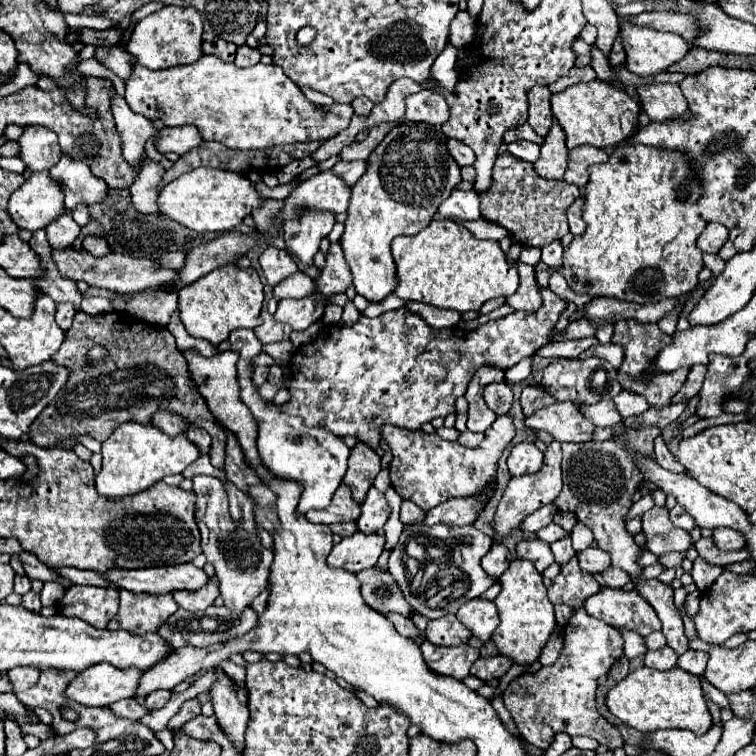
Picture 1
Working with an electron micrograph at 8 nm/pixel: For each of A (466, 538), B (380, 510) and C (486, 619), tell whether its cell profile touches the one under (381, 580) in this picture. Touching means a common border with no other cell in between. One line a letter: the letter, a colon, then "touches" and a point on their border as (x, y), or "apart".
A: touches (401, 590)
B: apart
C: apart

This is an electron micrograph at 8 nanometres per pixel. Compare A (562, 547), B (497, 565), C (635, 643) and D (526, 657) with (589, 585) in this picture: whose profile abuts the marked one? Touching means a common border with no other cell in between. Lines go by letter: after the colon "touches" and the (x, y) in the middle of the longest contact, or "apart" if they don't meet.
A: touches (568, 561)
B: apart
C: apart
D: touches (548, 596)

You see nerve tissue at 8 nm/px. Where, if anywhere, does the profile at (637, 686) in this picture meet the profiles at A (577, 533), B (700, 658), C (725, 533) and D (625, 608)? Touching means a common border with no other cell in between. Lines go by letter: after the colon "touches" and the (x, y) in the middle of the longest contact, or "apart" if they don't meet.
A: apart
B: touches (687, 671)
C: apart
D: apart

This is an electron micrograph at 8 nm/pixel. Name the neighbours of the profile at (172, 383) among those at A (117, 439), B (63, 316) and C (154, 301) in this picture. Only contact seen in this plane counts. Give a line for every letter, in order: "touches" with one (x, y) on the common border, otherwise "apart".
A: touches (122, 424)
B: touches (72, 321)
C: touches (140, 318)

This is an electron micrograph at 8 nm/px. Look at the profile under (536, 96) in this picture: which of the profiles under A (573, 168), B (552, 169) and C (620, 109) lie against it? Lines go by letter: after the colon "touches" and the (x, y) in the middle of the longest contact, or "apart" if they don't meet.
A: apart
B: touches (549, 129)
C: touches (550, 107)

